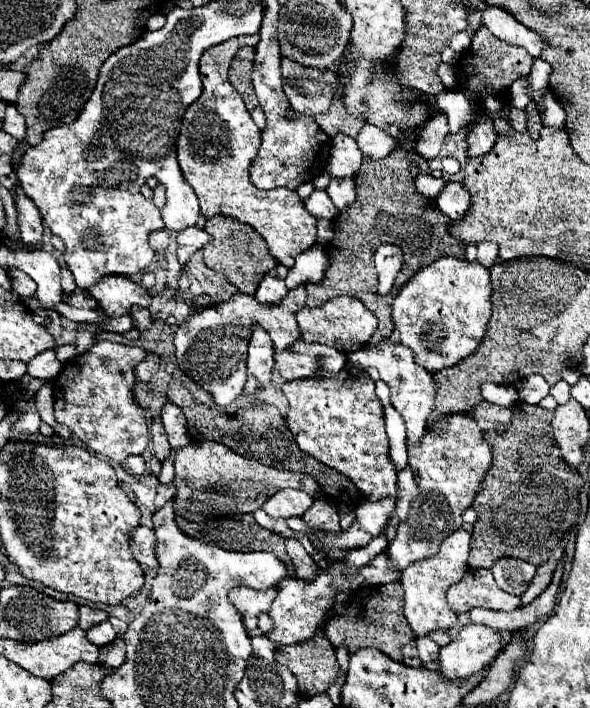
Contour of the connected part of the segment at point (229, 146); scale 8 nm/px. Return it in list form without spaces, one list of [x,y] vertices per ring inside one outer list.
[[[244,35],[228,39],[226,43],[210,47],[200,59],[202,95],[186,109],[178,137],[178,163],[198,195],[202,215],[230,215],[252,225],[266,241],[270,255],[286,265],[294,265],[294,255],[316,243],[316,217],[310,215],[296,195],[286,188],[258,189],[250,183],[250,167],[260,149],[260,129],[252,121],[242,97],[228,81],[228,69],[242,45],[256,47],[258,35]]]

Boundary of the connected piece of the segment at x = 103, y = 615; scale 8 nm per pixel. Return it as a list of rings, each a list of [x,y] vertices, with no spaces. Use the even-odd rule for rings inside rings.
[[[80,605],[80,623],[84,627],[84,631],[88,627],[92,627],[94,623],[102,623],[108,619],[108,613],[104,609],[94,609],[94,607],[88,607],[88,605]]]

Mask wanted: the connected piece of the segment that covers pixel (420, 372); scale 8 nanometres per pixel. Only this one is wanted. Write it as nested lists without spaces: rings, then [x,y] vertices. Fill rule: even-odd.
[[[384,339],[374,349],[350,353],[348,355],[348,363],[356,365],[356,367],[362,367],[362,369],[368,369],[368,367],[376,367],[378,369],[380,379],[384,383],[388,383],[388,387],[390,387],[390,397],[392,397],[394,409],[398,409],[398,413],[406,421],[406,429],[408,429],[406,443],[410,447],[416,447],[422,441],[424,433],[426,433],[426,419],[428,419],[428,415],[432,411],[432,405],[434,405],[436,385],[432,381],[432,375],[426,369],[422,369],[422,367],[418,367],[414,363],[408,347],[404,347],[402,343],[396,343],[396,345],[388,343],[388,339]]]

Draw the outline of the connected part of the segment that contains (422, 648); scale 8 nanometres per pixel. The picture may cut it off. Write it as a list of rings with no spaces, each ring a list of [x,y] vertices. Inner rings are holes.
[[[422,637],[422,639],[416,639],[416,645],[418,645],[418,655],[420,655],[424,665],[438,661],[438,655],[440,655],[440,645],[438,643],[434,643],[428,637]]]

